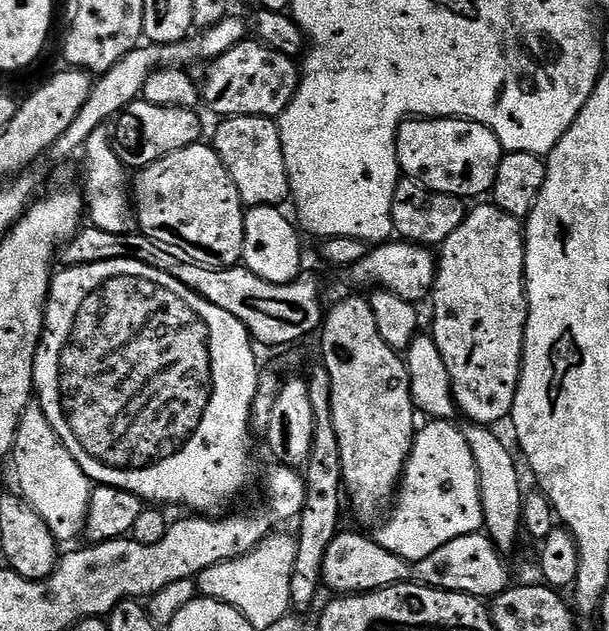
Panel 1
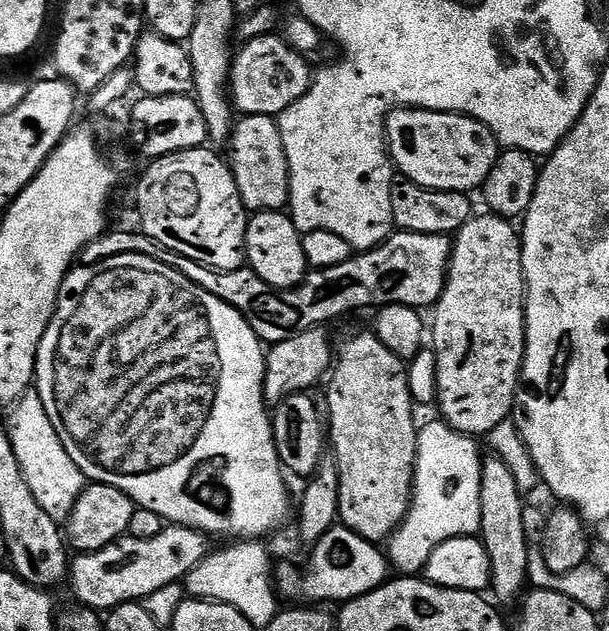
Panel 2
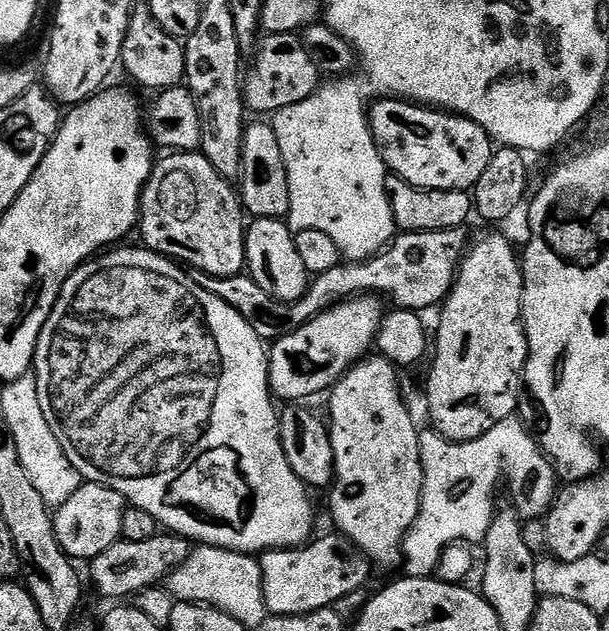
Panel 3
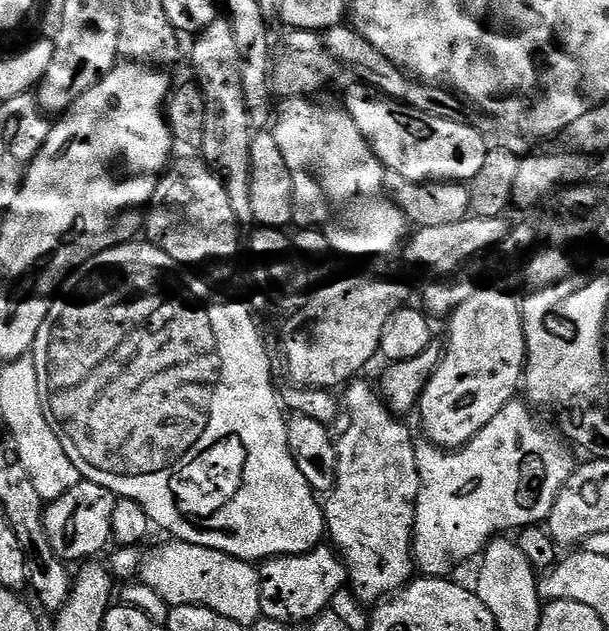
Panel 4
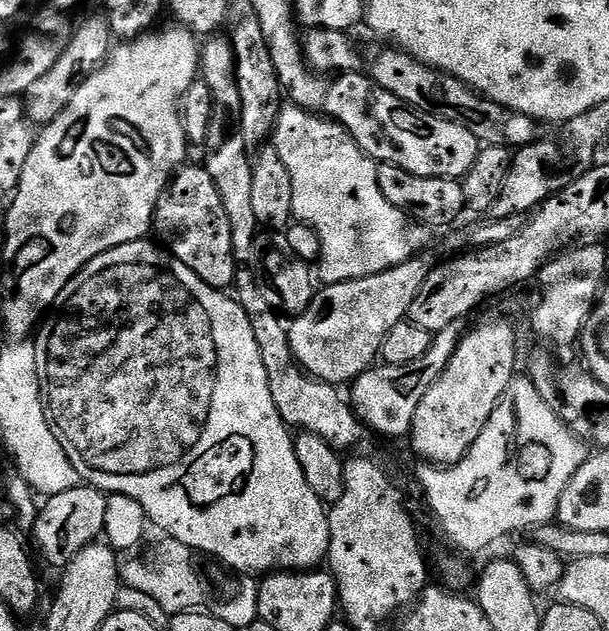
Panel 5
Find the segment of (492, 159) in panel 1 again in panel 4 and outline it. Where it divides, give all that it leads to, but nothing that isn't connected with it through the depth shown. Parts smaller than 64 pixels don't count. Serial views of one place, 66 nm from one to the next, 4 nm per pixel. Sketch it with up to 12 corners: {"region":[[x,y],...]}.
{"region":[[363,82],[342,107],[385,169],[471,182],[485,133]]}

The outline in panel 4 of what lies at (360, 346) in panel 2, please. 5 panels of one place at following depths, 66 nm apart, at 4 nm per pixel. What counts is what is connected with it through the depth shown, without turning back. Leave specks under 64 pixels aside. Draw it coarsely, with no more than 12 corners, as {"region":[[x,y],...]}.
{"region":[[375,387],[348,429],[323,501],[369,606],[414,576],[417,441]]}

